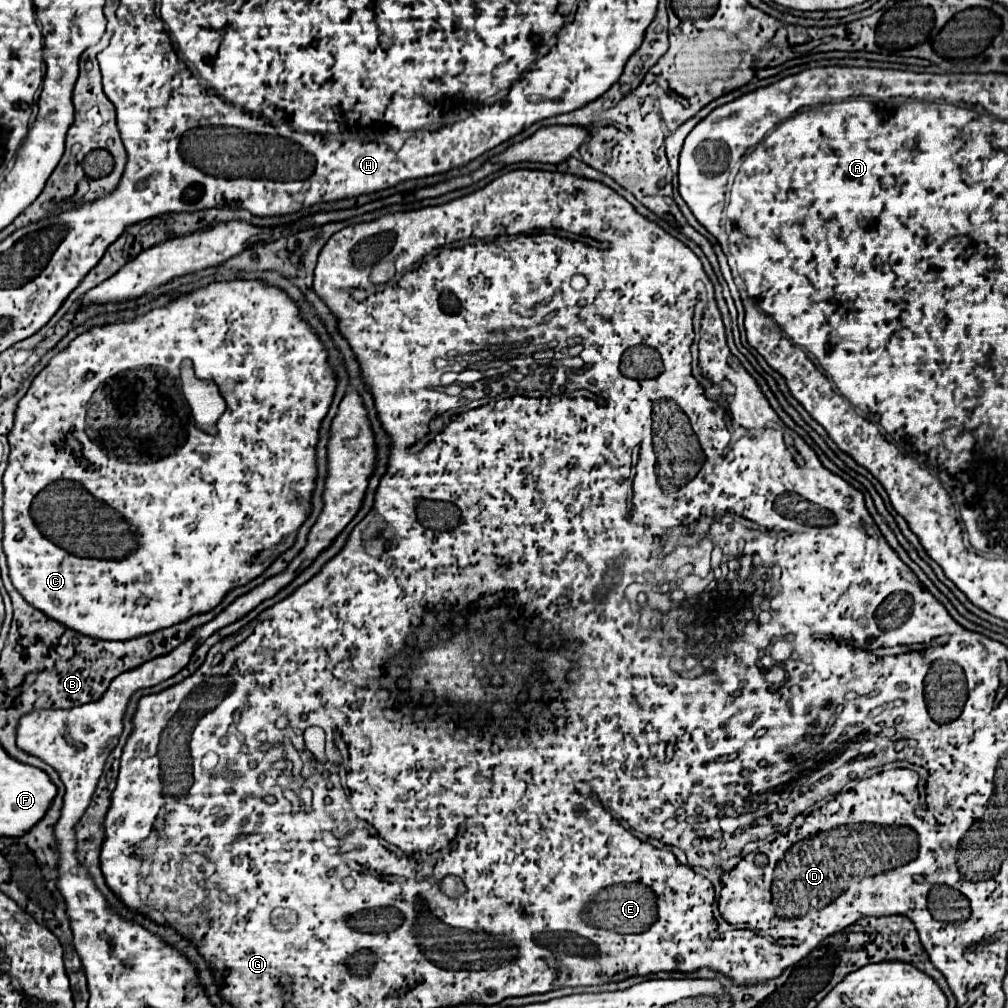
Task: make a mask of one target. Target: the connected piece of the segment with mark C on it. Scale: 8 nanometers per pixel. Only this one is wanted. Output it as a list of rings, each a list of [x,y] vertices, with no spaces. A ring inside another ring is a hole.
[[[234,279],[212,283],[184,293],[168,305],[136,319],[96,325],[78,335],[34,377],[30,389],[18,403],[14,433],[12,437],[8,435],[10,459],[4,471],[4,551],[12,585],[46,617],[76,633],[104,641],[128,641],[186,621],[192,615],[212,611],[228,591],[262,575],[274,559],[294,545],[300,525],[312,510],[310,500],[318,475],[318,431],[330,409],[334,391],[336,373],[328,365],[328,351],[318,333],[304,321],[300,307],[286,291],[262,281]],[[184,359],[192,359],[196,377],[214,381],[226,399],[226,411],[218,419],[216,435],[196,429],[192,415],[180,411],[182,399],[174,399],[174,393],[180,391],[180,363]],[[124,373],[128,375],[132,405],[122,391],[100,387],[108,379]],[[134,405],[138,415],[148,415],[150,421],[140,423],[138,415],[134,415]],[[34,407],[36,411],[40,407],[68,407],[70,415],[60,415],[56,431],[48,431],[44,429],[44,421],[38,425],[38,415],[36,425],[30,423],[30,409]],[[266,447],[276,447],[276,459],[292,459],[292,463],[276,463],[276,459],[268,463]],[[58,479],[70,479],[74,491],[42,491],[50,481]]]

